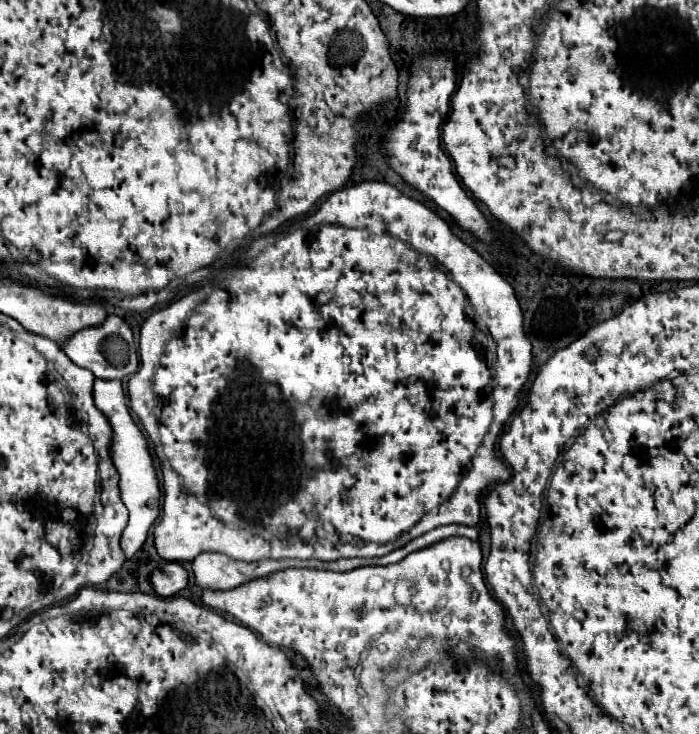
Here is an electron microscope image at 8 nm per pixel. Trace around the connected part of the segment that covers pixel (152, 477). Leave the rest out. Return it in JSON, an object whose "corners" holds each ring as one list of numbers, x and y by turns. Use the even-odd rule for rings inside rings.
{"corners":[[94,381,94,403,96,407,108,417,112,429,114,429,114,441,112,441,112,459,114,465,120,473,120,493,122,493,122,501,130,511,130,521,122,533,122,549,126,553,126,557,130,559,146,541,148,529,152,527,152,523,158,519,160,513,160,487,158,487,158,477,156,477,156,469,154,469,154,459,148,451,148,441,142,435,142,431,138,429,138,425,134,423,130,411,128,411,128,399,124,395,122,383,120,381]]}

